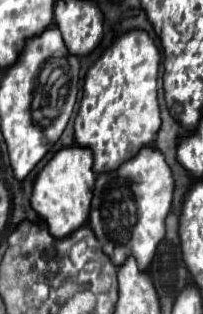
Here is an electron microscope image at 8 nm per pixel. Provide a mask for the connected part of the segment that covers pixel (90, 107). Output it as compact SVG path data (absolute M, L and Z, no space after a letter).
M131 30L117 38L89 68L83 84L83 100L75 118L75 142L77 146L93 150L93 170L97 174L117 170L123 162L131 160L143 146L151 146L155 142L157 130L161 126L157 84L161 60L162 54L155 42L149 38L149 34L143 30Z

